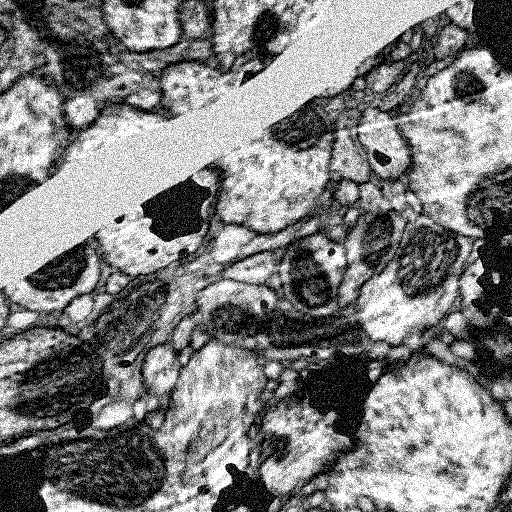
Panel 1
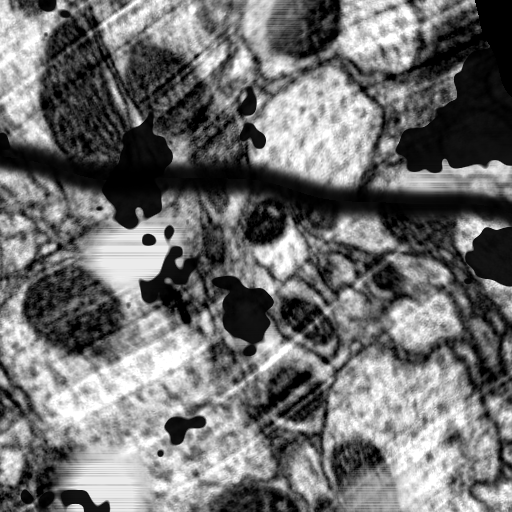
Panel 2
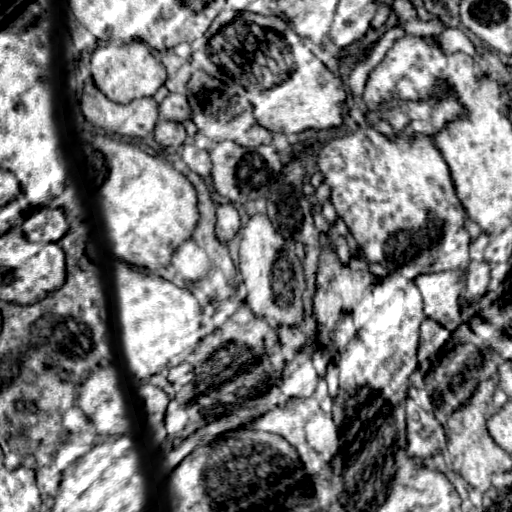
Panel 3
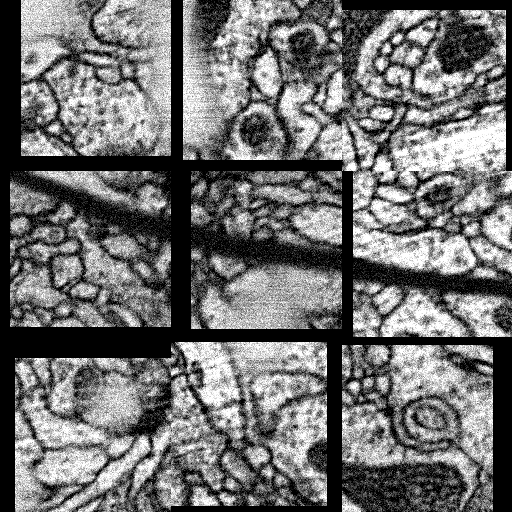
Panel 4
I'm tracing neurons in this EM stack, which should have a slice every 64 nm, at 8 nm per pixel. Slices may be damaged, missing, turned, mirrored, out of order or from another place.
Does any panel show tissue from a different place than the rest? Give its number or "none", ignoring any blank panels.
4

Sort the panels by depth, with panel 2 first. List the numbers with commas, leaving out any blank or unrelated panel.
2, 1, 3

